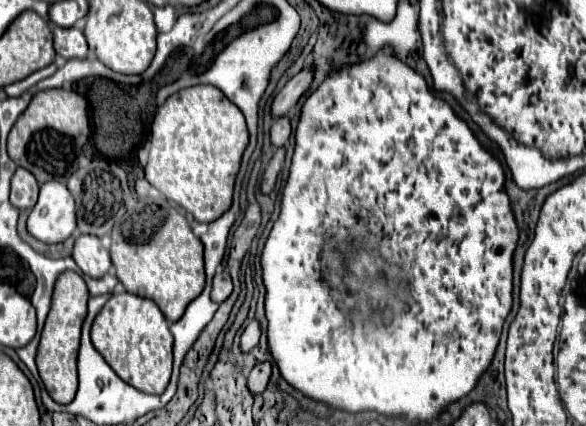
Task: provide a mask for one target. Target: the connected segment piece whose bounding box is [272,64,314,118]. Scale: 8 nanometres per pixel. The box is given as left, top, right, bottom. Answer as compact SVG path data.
M306 64L294 78L290 78L286 82L286 86L276 94L274 102L272 102L272 116L280 118L284 114L288 114L288 110L300 100L300 96L310 88L314 80L312 74L312 64Z

